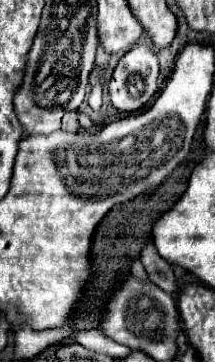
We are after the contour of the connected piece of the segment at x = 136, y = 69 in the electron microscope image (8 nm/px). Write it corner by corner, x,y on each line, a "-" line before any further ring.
147,45
127,51
109,81
111,105
121,113
143,109
159,89
159,61

